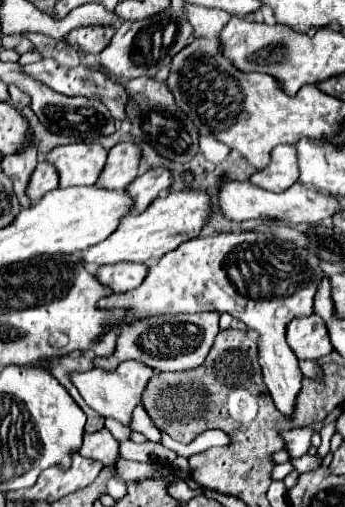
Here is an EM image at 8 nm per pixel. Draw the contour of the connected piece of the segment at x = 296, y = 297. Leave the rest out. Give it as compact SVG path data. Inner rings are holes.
M239 232L239 234L215 234L215 236L205 236L205 238L193 238L183 242L183 246L175 248L175 252L163 254L151 268L147 278L143 280L141 286L137 286L131 292L123 294L111 294L103 300L97 302L99 310L117 310L123 308L125 316L119 322L119 328L129 324L131 320L143 320L151 316L161 316L161 314L195 314L195 312L205 312L205 310L215 310L219 314L229 312L231 316L237 316L241 322L247 324L247 328L255 328L259 332L259 364L263 368L263 380L265 386L269 388L275 406L289 416L293 412L295 396L301 388L301 370L297 366L295 352L285 340L285 326L299 316L311 316L313 314L313 296L315 296L315 286L323 278L323 272L319 268L319 258L311 252L307 252L303 246L297 246L295 242L289 240L279 240L279 238L265 238L255 232ZM281 286L299 286L293 290L289 296L279 296Z

